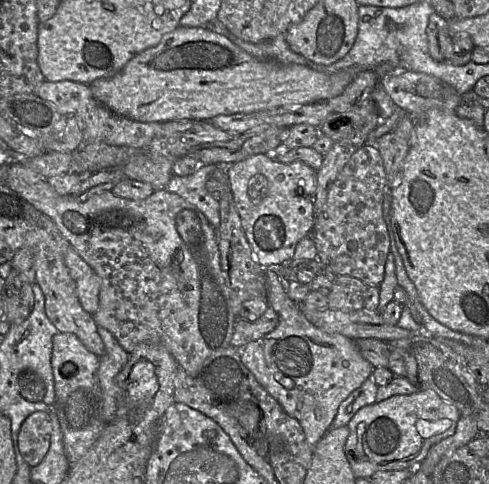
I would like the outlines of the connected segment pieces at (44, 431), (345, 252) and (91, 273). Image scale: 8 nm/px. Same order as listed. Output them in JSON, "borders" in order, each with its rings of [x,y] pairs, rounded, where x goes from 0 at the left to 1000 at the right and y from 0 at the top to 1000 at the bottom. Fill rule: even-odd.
{"borders":[[[[98,847],[63,853],[45,874],[37,899],[37,924],[47,948],[65,967],[94,940],[106,890]]],[[[744,298],[718,322],[718,326],[708,337],[703,347],[691,360],[687,372],[683,374],[681,382],[673,393],[669,413],[656,438],[644,442],[642,465],[636,479],[636,488],[644,500],[646,514],[648,514],[648,533],[665,548],[669,568],[675,570],[714,568],[714,570],[734,574],[748,589],[769,589],[769,591],[775,591],[775,587],[785,576],[787,545],[789,545],[793,523],[798,521],[796,486],[791,479],[791,469],[783,446],[783,413],[785,413],[785,397],[787,397],[789,380],[791,380],[791,362],[785,347],[783,326],[769,304],[751,298]]],[[[147,508],[139,512],[131,541],[153,583],[157,612],[168,636],[190,653],[202,632],[207,593],[202,570]]]]}

